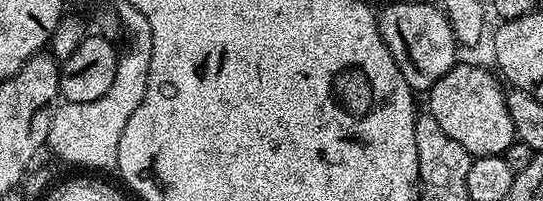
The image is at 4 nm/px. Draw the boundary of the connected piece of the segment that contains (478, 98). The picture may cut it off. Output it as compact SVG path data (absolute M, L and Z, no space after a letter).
M462 60L444 76L440 76L440 80L436 80L436 84L428 91L428 113L436 120L436 124L440 124L440 128L444 128L444 132L448 132L448 136L452 136L452 140L456 140L456 144L460 144L460 148L464 148L474 158L505 155L506 149L516 141L514 121L506 103L507 91L502 90L503 83L495 78L484 67L473 66L472 63Z

